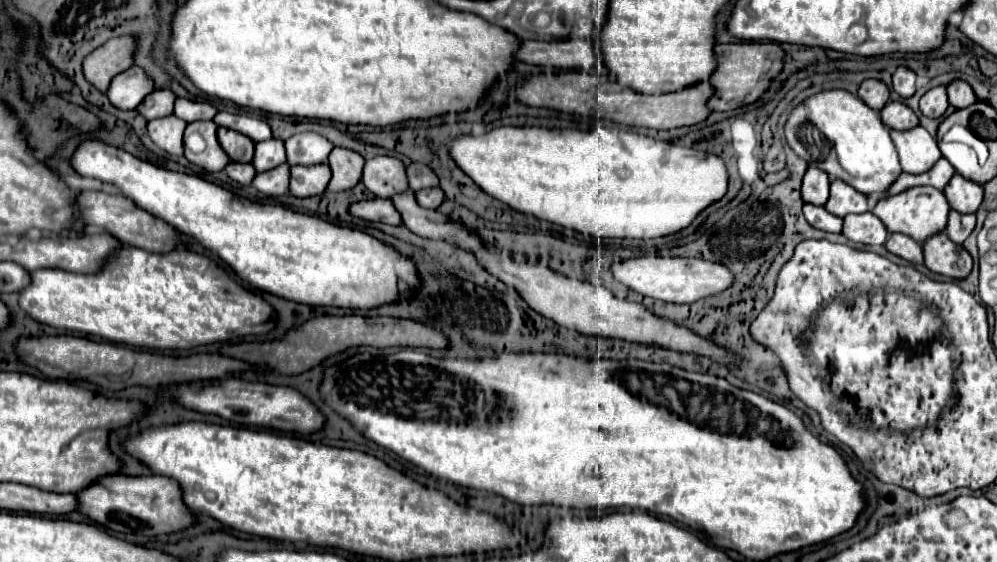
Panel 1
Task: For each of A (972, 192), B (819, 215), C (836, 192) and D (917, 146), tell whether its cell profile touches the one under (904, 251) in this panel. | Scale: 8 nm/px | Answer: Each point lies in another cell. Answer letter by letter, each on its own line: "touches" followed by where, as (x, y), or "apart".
A: apart
B: apart
C: apart
D: apart

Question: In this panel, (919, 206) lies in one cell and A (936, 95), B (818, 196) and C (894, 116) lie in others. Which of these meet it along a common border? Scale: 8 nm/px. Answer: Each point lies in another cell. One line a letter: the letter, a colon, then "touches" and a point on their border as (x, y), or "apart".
A: apart
B: apart
C: apart

